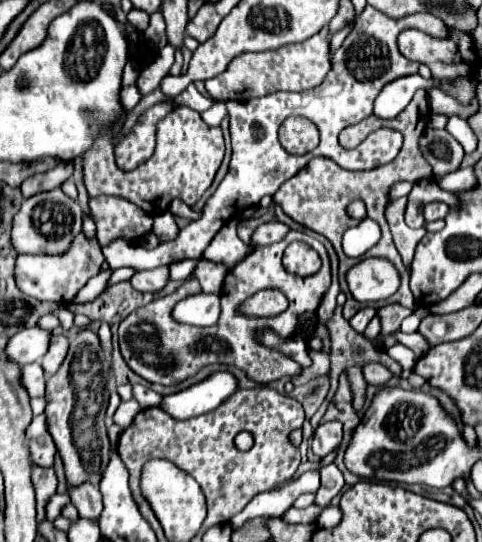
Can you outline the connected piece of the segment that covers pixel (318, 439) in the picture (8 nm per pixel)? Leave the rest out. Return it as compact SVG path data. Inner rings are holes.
M331 421L331 423L321 423L315 433L313 433L313 443L311 449L317 457L325 457L327 453L331 453L339 443L343 441L343 425L339 421Z

